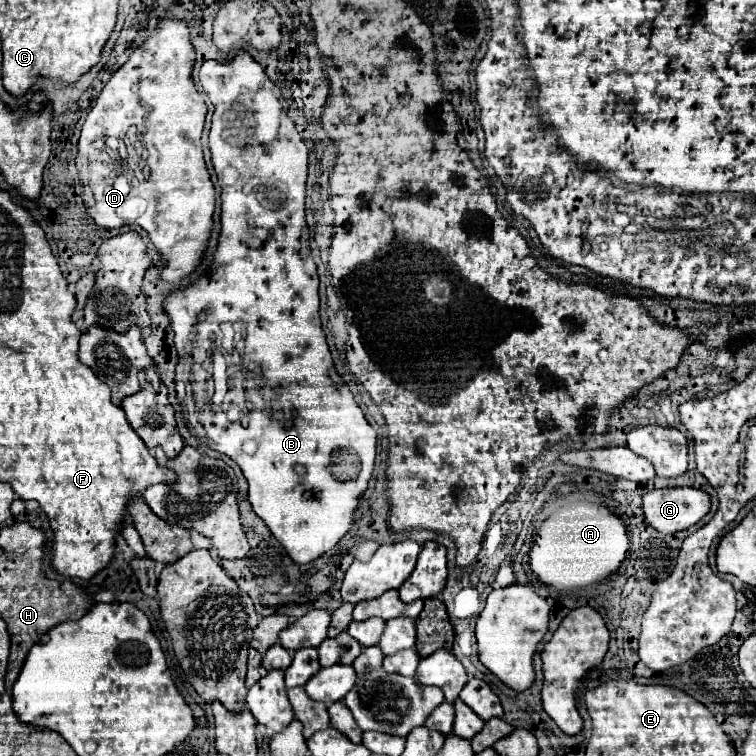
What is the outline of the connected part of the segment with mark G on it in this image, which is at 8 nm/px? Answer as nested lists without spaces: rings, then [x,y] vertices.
[[[662,488],[644,494],[644,516],[664,534],[688,530],[710,510],[710,496],[696,488]]]

